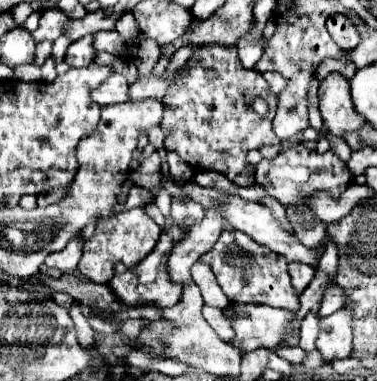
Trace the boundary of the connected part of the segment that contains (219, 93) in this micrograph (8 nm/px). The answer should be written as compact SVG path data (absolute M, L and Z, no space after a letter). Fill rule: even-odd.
M212 43L205 46L197 47L192 53L192 57L188 59L190 65L198 65L200 61L205 61L211 64L213 61L219 61L222 63L229 61L236 61L240 64L240 77L238 81L232 81L232 79L222 79L216 81L216 79L210 79L210 77L202 76L202 79L196 77L196 81L192 77L178 77L166 91L164 99L162 99L162 105L164 105L164 115L162 115L162 131L164 131L164 147L168 151L174 151L178 153L190 167L194 167L194 171L218 171L222 175L226 175L232 183L240 185L240 187L250 187L254 183L254 173L248 171L248 165L246 165L246 153L252 151L252 149L260 149L264 145L278 145L280 139L274 135L272 131L272 117L274 117L274 111L276 111L276 105L278 105L278 97L272 95L268 91L268 83L264 81L264 77L258 73L258 71L252 71L252 69L244 69L238 58L237 47L235 45L223 45ZM256 97L262 97L262 99L270 99L270 107L268 107L268 115L262 117L258 113L252 111L252 101ZM222 153L228 153L228 157L224 159Z

